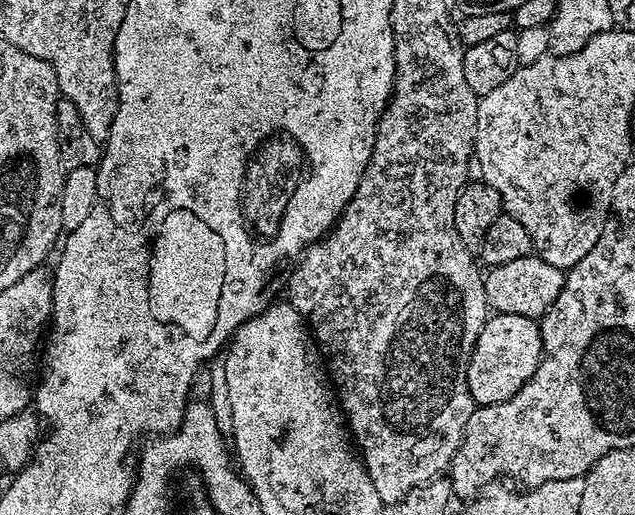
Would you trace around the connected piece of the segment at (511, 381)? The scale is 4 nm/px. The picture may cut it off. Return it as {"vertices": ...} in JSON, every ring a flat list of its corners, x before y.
{"vertices":[[502,312,490,315,483,330,479,330,479,338,475,342,475,350,467,366,467,386,471,390,474,405,507,402,507,398,514,396,529,381,531,374,535,374,535,370,541,364,542,350,541,326,534,317]]}

